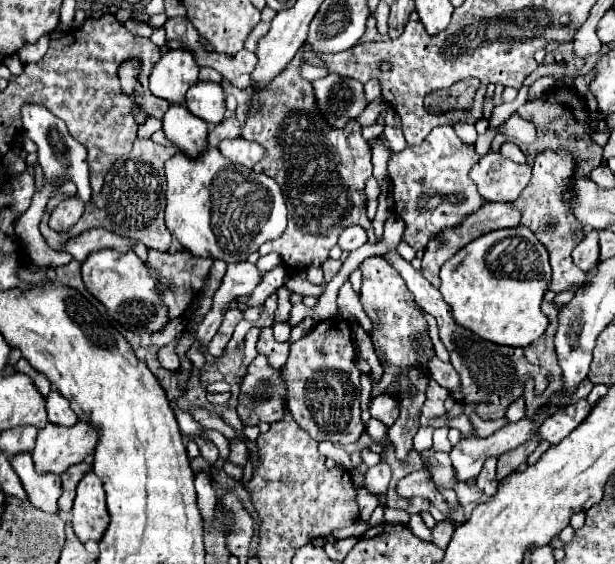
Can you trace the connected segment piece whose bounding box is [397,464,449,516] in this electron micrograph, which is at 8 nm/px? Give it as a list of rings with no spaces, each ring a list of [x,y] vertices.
[[[423,464],[421,470],[407,474],[399,484],[397,484],[397,492],[405,498],[413,498],[413,496],[421,496],[431,500],[445,516],[449,516],[449,506],[443,500],[441,492],[437,490],[437,486],[433,484],[433,478],[429,478],[429,466]]]

